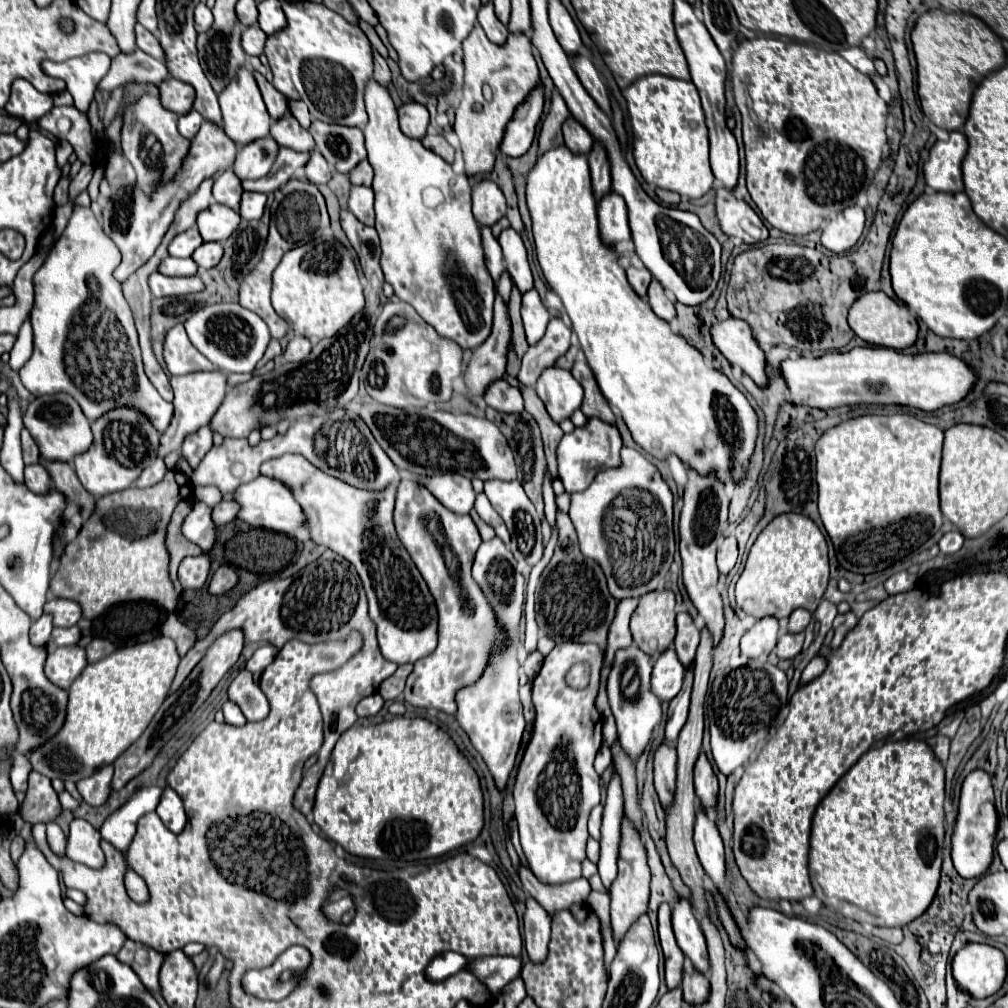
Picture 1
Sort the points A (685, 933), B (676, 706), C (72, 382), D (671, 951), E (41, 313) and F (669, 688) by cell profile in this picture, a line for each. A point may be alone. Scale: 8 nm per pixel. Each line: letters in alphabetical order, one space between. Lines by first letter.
A
B
C E
D
F

